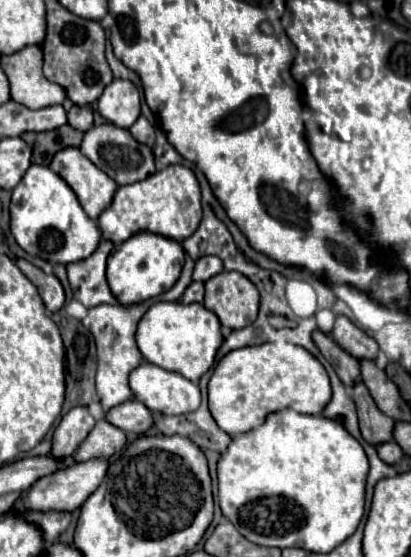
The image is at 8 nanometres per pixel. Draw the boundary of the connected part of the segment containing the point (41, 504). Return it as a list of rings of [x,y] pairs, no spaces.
[[[93,458],[87,462],[73,462],[71,466],[57,470],[41,480],[37,480],[27,498],[19,502],[19,510],[23,508],[31,508],[31,510],[59,510],[59,512],[73,512],[77,510],[101,484],[101,480],[105,478],[109,468],[109,458]]]

